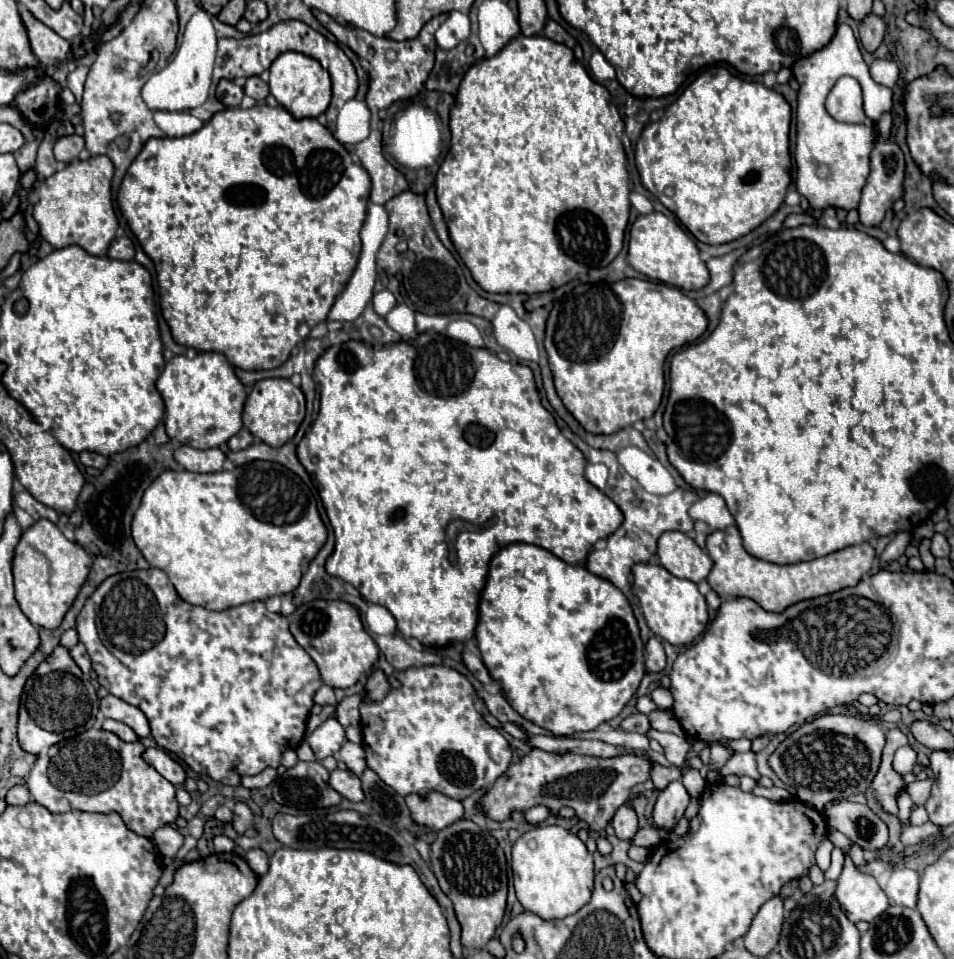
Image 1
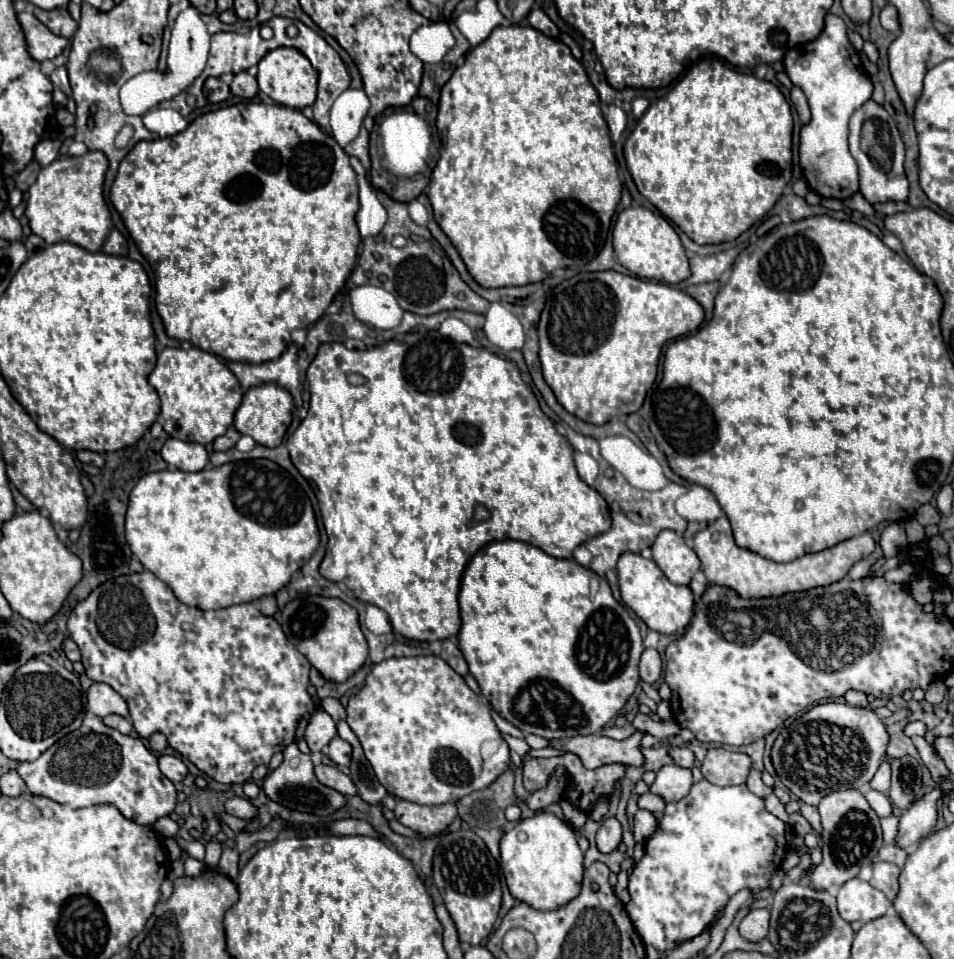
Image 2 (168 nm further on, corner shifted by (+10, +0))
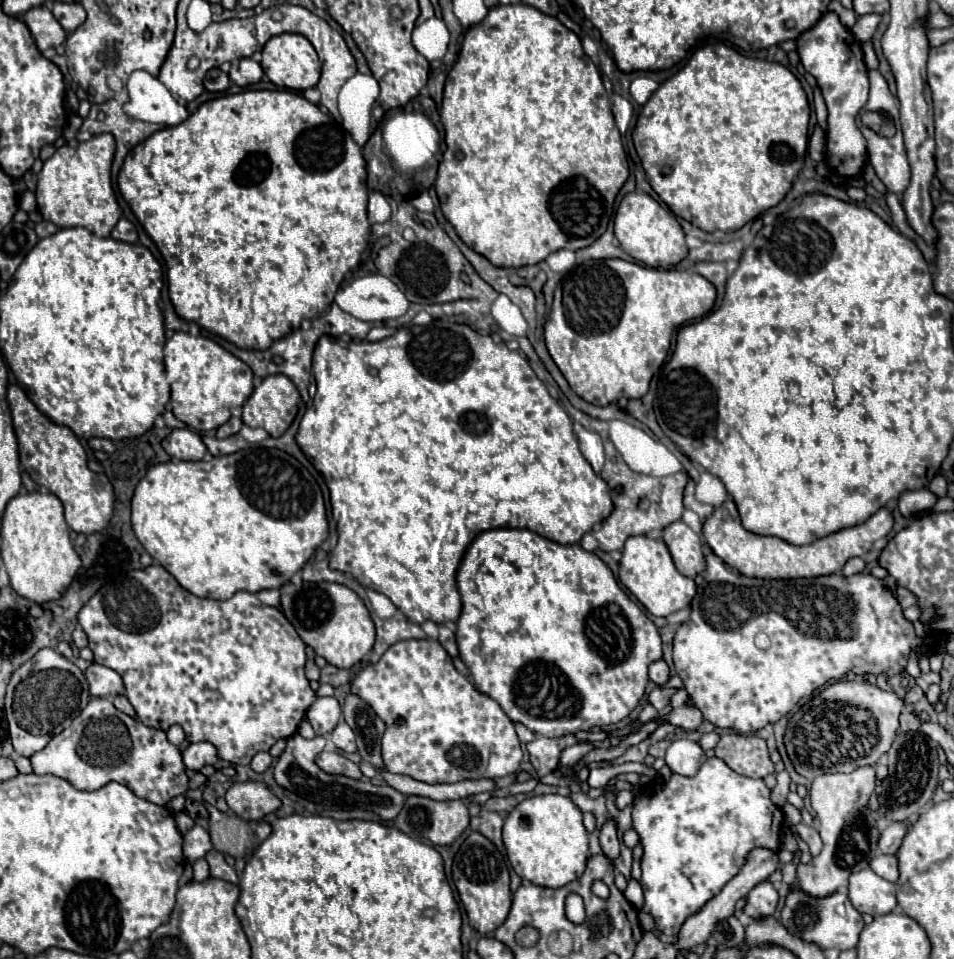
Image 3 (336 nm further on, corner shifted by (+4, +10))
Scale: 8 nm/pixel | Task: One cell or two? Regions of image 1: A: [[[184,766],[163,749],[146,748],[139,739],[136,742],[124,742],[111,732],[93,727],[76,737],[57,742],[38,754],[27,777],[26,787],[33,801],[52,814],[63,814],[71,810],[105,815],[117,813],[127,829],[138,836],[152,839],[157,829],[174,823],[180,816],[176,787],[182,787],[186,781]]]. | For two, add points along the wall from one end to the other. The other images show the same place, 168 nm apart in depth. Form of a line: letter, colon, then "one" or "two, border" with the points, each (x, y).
A: two, border (146, 748), (141, 754), (142, 759), (175, 787)

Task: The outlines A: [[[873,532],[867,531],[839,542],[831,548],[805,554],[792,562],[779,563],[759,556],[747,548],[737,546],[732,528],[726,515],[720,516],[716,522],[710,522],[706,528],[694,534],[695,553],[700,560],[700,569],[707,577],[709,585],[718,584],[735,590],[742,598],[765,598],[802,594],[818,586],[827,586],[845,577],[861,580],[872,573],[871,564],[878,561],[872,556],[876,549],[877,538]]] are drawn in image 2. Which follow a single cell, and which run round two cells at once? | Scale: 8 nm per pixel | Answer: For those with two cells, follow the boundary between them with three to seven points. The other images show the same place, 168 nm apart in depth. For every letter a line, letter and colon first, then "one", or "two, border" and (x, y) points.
A: two, border (871, 556), (859, 559), (848, 570), (848, 576)

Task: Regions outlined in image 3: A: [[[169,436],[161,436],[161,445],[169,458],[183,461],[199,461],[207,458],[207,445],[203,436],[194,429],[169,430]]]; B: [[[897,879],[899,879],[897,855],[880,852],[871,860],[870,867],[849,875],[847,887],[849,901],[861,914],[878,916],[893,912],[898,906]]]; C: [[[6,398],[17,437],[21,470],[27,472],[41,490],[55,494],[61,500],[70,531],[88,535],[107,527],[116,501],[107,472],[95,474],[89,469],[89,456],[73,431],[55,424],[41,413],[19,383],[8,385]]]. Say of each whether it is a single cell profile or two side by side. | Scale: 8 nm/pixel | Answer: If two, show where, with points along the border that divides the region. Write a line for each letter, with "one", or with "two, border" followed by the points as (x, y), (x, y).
A: one
B: two, border (870, 866), (877, 874), (895, 883)
C: one

